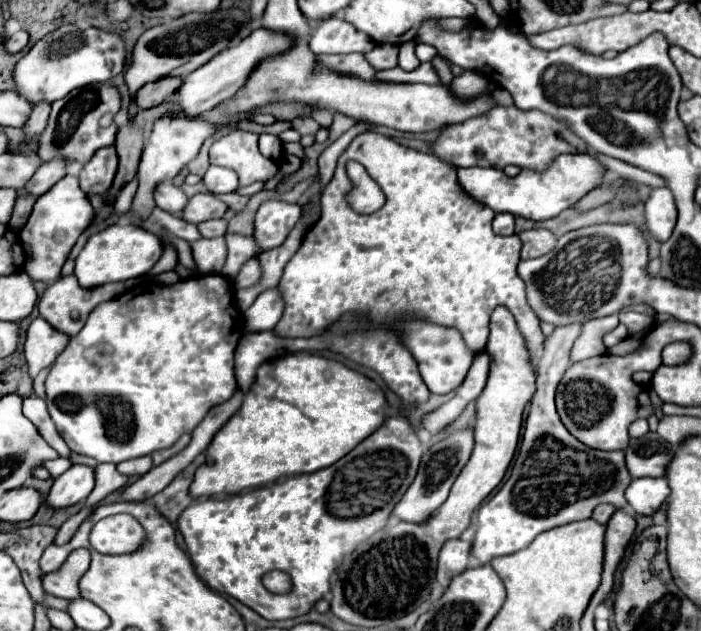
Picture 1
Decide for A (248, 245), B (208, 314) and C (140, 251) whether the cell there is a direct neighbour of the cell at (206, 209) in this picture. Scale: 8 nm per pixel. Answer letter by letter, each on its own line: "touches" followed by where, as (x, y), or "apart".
A: apart
B: apart
C: apart

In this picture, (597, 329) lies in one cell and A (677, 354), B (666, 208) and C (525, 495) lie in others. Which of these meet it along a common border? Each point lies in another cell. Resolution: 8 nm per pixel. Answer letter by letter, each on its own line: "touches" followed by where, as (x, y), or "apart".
A: apart
B: apart
C: touches (573, 344)

